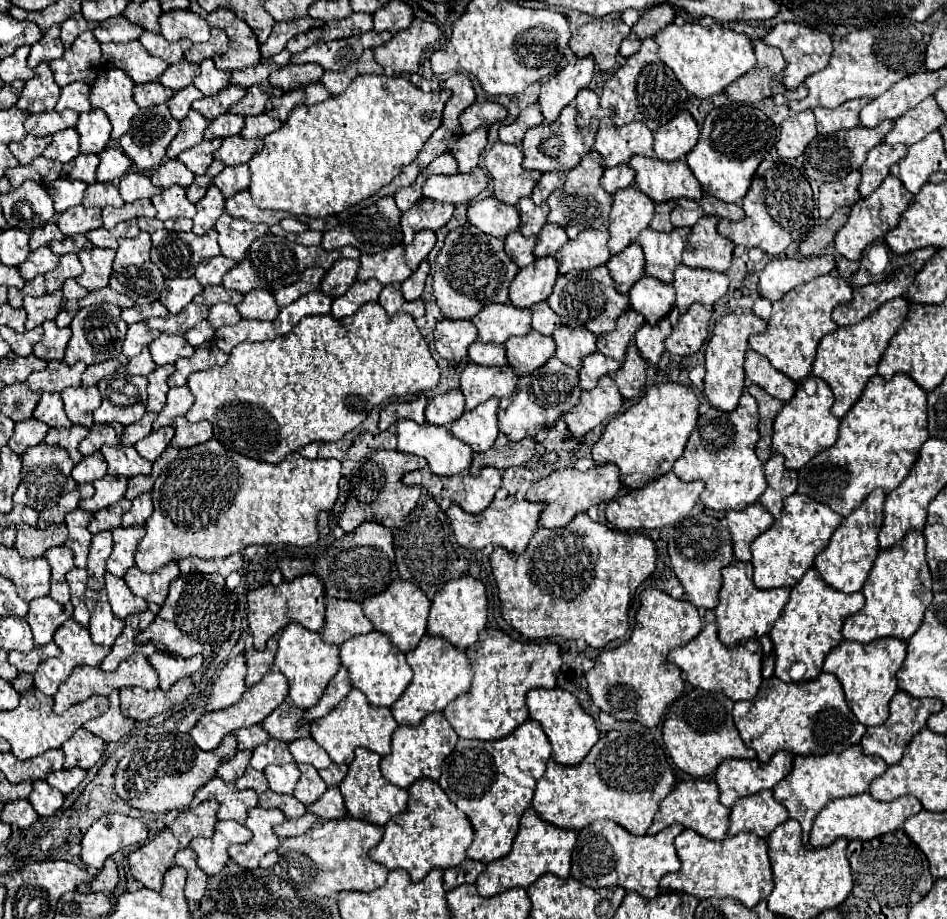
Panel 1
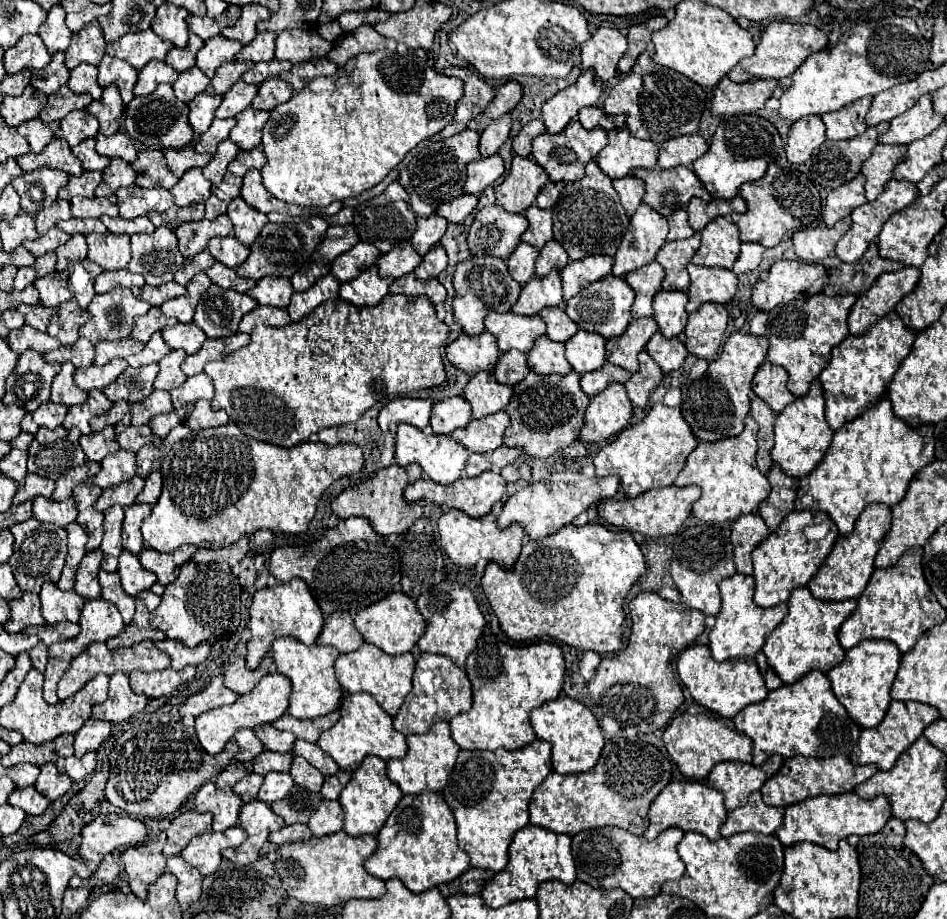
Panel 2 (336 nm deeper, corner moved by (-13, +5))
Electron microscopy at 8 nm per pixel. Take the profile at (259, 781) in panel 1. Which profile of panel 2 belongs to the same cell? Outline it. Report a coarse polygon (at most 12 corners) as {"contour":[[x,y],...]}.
{"contour":[[253,772],[233,786],[243,802],[257,798],[263,776]]}

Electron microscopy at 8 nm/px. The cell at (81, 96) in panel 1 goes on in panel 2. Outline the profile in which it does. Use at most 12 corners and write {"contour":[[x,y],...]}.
{"contour":[[77,66],[67,84],[75,94],[101,98],[97,66]]}

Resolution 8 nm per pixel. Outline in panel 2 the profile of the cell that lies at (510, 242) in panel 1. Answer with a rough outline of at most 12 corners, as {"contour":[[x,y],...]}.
{"contour":[[519,242],[509,256],[511,276],[525,284],[535,272],[539,250]]}

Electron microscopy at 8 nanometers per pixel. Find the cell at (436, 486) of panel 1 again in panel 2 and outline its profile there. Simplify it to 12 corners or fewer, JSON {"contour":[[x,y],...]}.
{"contour":[[489,470],[453,484],[417,480],[405,498],[485,516],[507,482]]}

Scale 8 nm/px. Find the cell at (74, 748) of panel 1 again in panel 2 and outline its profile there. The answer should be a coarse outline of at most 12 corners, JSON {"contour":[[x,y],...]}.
{"contour":[[89,718],[75,734],[75,756],[97,752],[111,724]]}

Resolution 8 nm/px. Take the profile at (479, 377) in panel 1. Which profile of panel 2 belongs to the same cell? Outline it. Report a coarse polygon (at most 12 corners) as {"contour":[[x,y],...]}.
{"contour":[[475,372],[463,390],[473,418],[503,410],[513,388]]}

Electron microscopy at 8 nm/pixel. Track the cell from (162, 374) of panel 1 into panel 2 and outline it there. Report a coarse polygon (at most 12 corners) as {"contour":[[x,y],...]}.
{"contour":[[173,350],[159,362],[155,390],[173,390],[187,380],[179,368],[187,354]]}

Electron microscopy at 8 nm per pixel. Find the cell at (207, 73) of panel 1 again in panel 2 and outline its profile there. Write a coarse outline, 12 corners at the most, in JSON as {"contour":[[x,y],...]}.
{"contour":[[223,36],[205,40],[197,68],[213,78],[221,64],[233,62],[239,42]]}

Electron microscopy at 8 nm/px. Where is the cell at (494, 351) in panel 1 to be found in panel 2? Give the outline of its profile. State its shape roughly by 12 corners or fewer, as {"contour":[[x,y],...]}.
{"contour":[[519,350],[503,352],[495,378],[515,386],[529,372],[527,356]]}

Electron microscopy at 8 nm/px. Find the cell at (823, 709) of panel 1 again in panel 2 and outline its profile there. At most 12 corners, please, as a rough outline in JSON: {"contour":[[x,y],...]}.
{"contour":[[807,672],[745,706],[753,764],[851,754],[861,726]]}

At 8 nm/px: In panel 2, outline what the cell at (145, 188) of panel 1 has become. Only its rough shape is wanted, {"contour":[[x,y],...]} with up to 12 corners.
{"contour":[[143,150],[131,164],[141,188],[173,188],[179,178],[161,150]]}

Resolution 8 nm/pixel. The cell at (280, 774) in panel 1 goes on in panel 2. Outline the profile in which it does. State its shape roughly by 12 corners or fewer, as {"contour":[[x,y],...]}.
{"contour":[[269,772],[257,798],[285,798],[295,782],[289,772]]}

